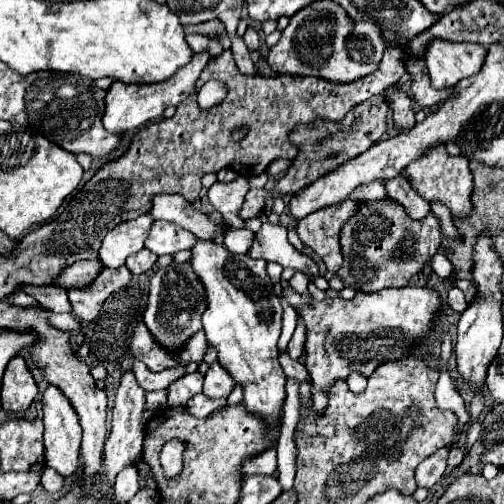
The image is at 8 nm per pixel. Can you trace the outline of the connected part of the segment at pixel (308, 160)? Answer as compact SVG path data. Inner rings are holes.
M379 95L377 99L371 99L369 103L363 103L361 107L357 107L357 111L351 111L351 115L345 117L341 123L317 121L313 127L297 127L291 133L291 141L299 147L299 155L295 157L287 175L275 183L277 193L279 195L297 193L307 183L317 181L327 171L333 171L343 163L347 163L349 159L355 159L357 155L365 153L387 131L387 121L385 121L387 111L389 111L389 105L385 103L383 95Z

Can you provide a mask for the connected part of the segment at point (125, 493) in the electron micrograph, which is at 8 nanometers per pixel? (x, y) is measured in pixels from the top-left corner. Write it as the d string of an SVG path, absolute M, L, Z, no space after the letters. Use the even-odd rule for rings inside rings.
M127 465L117 473L115 481L115 503L127 503L139 491L137 465Z

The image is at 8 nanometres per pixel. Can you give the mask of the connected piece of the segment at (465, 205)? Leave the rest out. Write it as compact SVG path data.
M435 145L421 159L413 161L407 167L407 173L411 175L413 189L425 201L441 201L451 209L453 215L469 215L469 191L473 191L473 175L469 171L465 155L451 157L445 151L445 145Z

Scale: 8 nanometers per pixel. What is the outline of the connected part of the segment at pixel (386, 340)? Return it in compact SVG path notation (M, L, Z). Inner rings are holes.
M403 287L403 289L385 289L379 293L357 293L355 299L345 301L345 299L331 299L331 301L315 301L307 305L295 289L285 289L283 297L295 305L305 319L307 325L307 341L305 341L305 353L307 353L307 369L313 377L313 411L317 415L323 415L327 409L327 393L331 391L329 387L339 381L347 379L353 371L363 367L363 375L369 377L381 363L385 361L397 361L403 359L405 355L411 355L411 349L419 345L421 339L427 337L431 323L441 307L441 299L435 291L425 289L425 287Z

